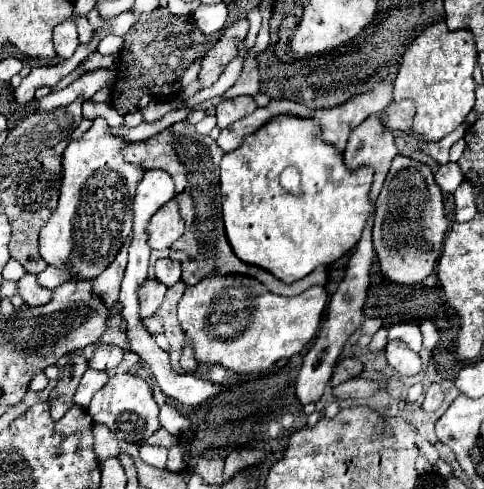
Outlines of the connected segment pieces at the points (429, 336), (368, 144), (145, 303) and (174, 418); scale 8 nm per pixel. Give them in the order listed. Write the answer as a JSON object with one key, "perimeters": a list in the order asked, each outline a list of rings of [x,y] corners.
{"perimeters":[[[[424,320],[424,322],[420,324],[420,330],[422,330],[422,336],[424,336],[424,348],[426,348],[426,350],[432,350],[432,348],[436,346],[436,342],[440,340],[440,334],[438,334],[436,326],[434,326],[432,322]]],[[[380,110],[380,114],[376,114],[374,118],[364,120],[352,132],[352,138],[348,140],[346,150],[344,150],[344,162],[348,168],[356,170],[360,166],[374,166],[376,172],[374,172],[374,184],[370,192],[372,204],[384,184],[392,158],[398,154],[394,136],[382,124],[382,118],[384,118],[384,110]]],[[[146,278],[140,288],[138,288],[138,300],[140,300],[140,316],[148,318],[154,316],[154,312],[158,310],[158,306],[162,304],[162,298],[166,294],[166,286],[158,280]]],[[[164,404],[160,408],[160,422],[162,426],[172,434],[172,436],[178,436],[180,432],[188,430],[190,426],[190,420],[186,416],[182,416],[176,408],[172,408],[170,404]]]]}

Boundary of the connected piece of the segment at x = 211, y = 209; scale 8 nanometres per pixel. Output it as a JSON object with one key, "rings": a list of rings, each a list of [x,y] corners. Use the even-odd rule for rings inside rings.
{"rings":[[[186,120],[172,124],[170,128],[146,138],[142,142],[124,142],[122,146],[124,160],[138,164],[142,168],[160,168],[168,172],[176,184],[176,200],[180,204],[180,214],[186,220],[186,232],[178,242],[170,246],[170,258],[182,264],[182,280],[188,286],[198,284],[212,274],[244,274],[262,282],[270,292],[282,296],[298,296],[310,286],[326,282],[326,268],[316,268],[312,274],[294,284],[284,284],[278,278],[272,278],[266,270],[258,266],[248,266],[240,262],[228,244],[224,222],[222,222],[222,196],[220,196],[220,160],[224,152],[210,136],[200,136],[192,124]]]}

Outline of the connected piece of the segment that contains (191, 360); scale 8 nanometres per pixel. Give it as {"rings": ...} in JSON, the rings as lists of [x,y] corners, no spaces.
{"rings":[[[186,336],[184,338],[184,348],[182,348],[182,356],[180,356],[180,366],[182,372],[194,372],[198,368],[198,360],[194,358],[194,350],[192,350],[192,342]]]}

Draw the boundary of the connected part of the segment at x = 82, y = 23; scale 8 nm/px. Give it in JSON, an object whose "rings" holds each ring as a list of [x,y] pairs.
{"rings":[[[80,18],[80,20],[76,20],[76,24],[78,24],[78,34],[80,34],[80,44],[90,44],[94,30],[90,28],[88,20]]]}

